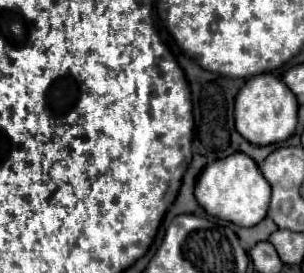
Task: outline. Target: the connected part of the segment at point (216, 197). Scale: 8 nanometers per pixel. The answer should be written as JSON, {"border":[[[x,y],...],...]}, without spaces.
{"border":[[[235,153],[203,169],[195,187],[195,197],[209,215],[223,221],[231,221],[241,227],[253,227],[259,221],[263,221],[263,217],[267,215],[271,187],[267,179],[263,179],[259,167],[251,157],[243,153]]]}

